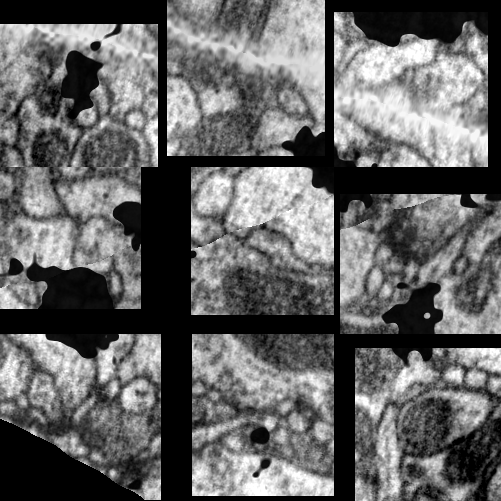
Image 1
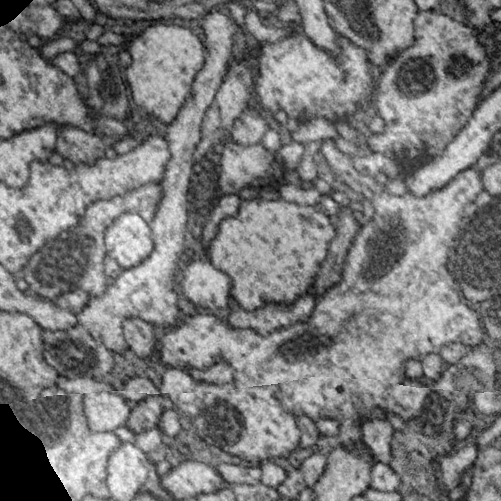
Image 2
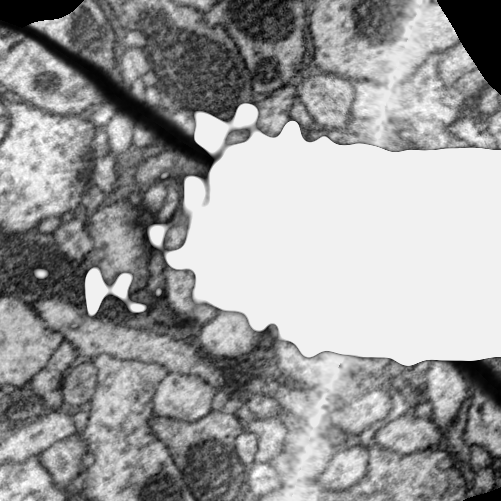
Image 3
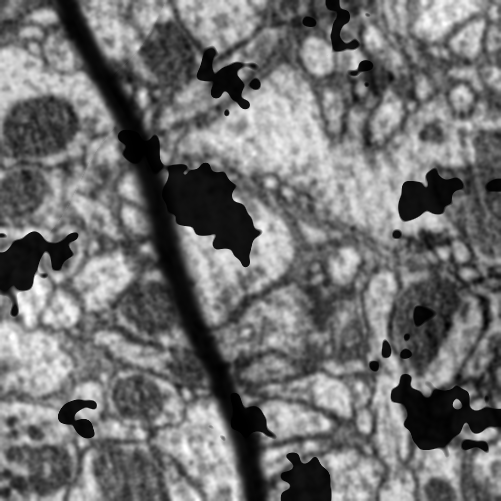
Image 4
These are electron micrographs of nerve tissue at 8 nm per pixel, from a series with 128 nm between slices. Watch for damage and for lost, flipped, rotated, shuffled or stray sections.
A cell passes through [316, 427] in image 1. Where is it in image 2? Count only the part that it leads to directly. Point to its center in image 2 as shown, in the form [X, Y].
[451, 354]

